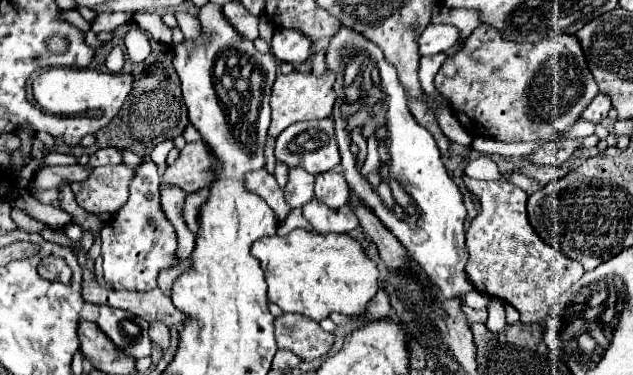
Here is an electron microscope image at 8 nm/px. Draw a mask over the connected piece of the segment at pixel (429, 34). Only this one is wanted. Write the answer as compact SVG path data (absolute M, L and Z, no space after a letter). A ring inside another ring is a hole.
M429 24L427 30L419 38L419 54L439 54L451 48L457 48L461 42L461 32L455 26L447 24Z

